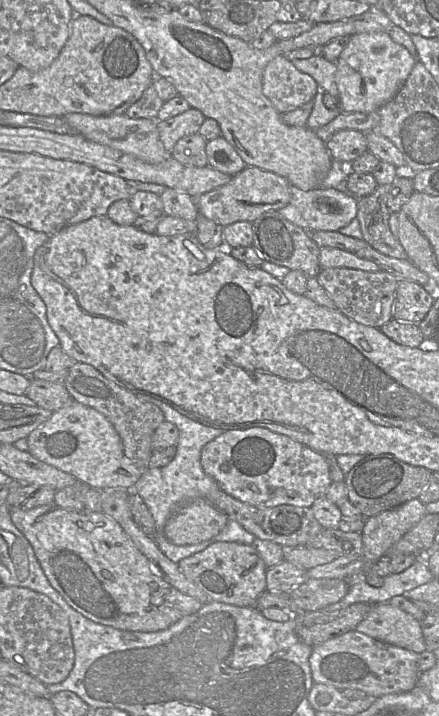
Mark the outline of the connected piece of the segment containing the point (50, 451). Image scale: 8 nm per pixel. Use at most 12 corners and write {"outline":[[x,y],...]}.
{"outline":[[76,400],[28,452],[96,489],[133,491],[146,469],[103,414]]}

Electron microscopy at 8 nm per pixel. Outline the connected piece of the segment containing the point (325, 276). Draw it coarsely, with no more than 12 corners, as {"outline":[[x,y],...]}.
{"outline":[[325,268],[336,309],[380,328],[393,319],[398,280],[383,270]]}

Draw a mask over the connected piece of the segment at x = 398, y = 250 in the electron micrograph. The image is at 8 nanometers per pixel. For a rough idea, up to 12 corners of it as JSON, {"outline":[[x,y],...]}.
{"outline":[[390,185],[357,199],[363,240],[392,258],[408,256],[390,231]]}

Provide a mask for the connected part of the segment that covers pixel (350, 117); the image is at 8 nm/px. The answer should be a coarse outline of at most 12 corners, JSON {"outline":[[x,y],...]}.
{"outline":[[376,111],[341,112],[317,128],[324,142],[343,129],[363,133],[379,123]]}

